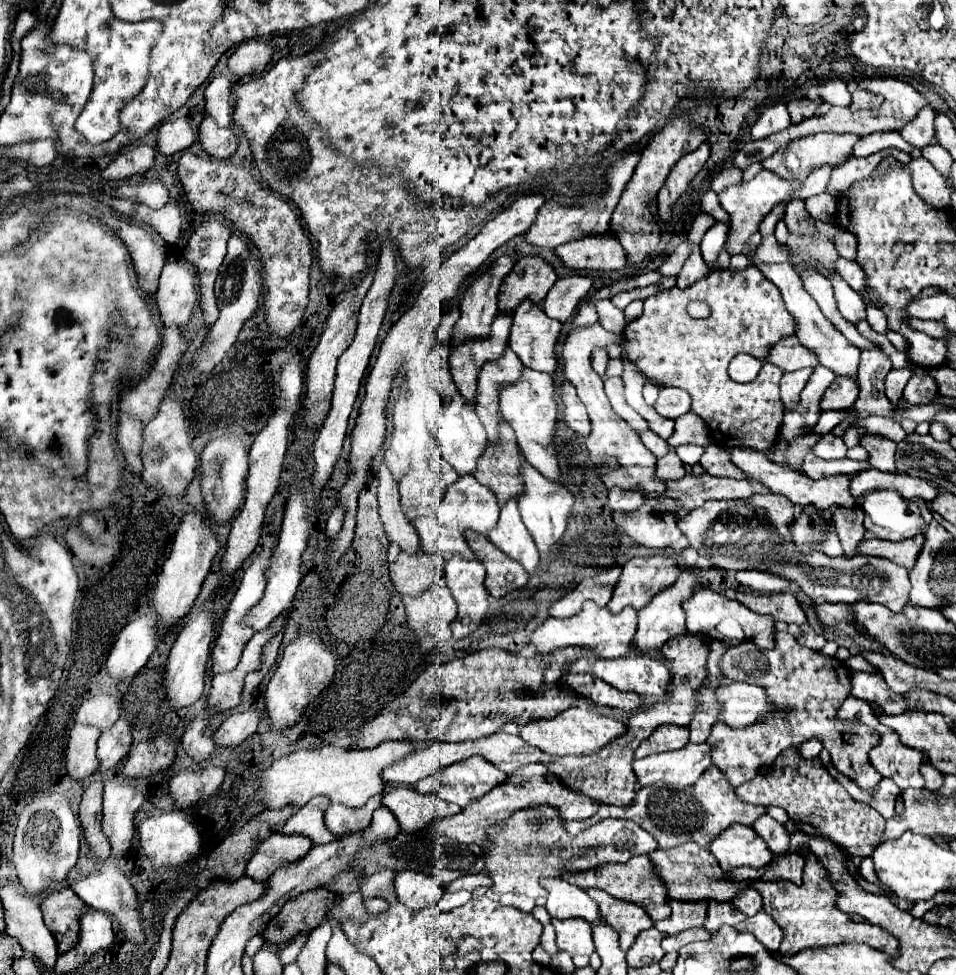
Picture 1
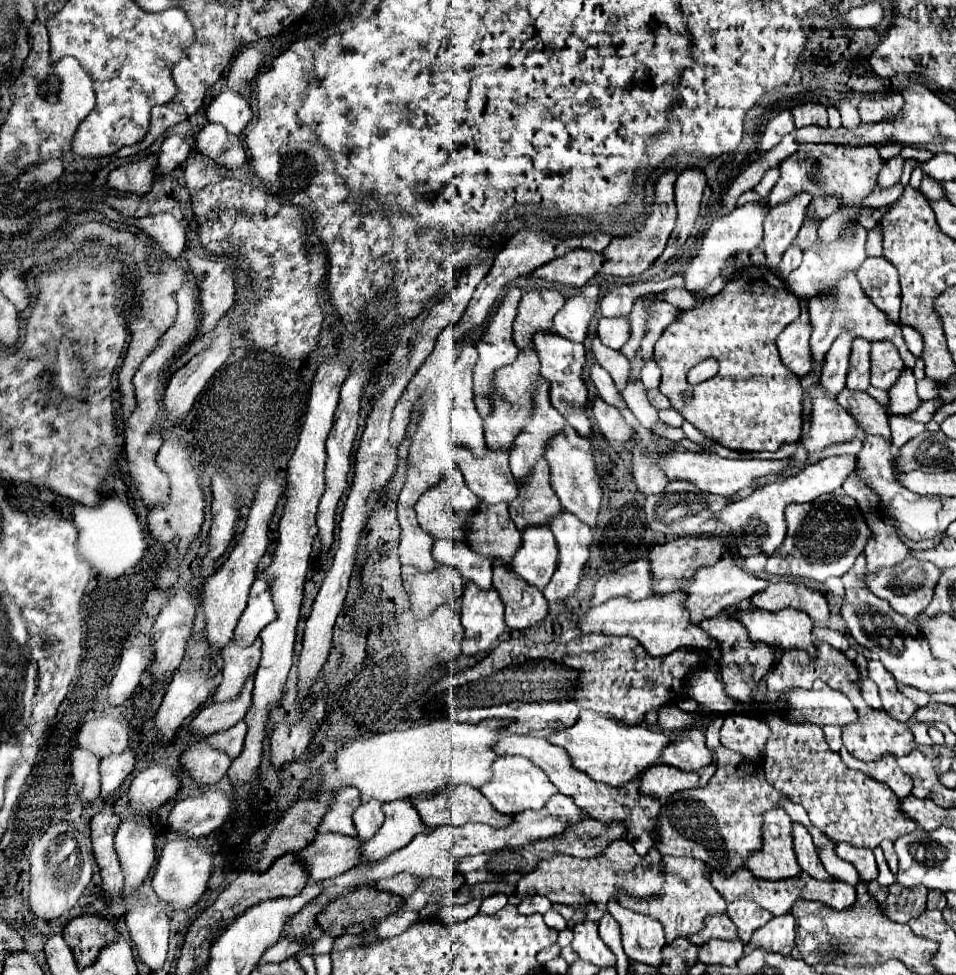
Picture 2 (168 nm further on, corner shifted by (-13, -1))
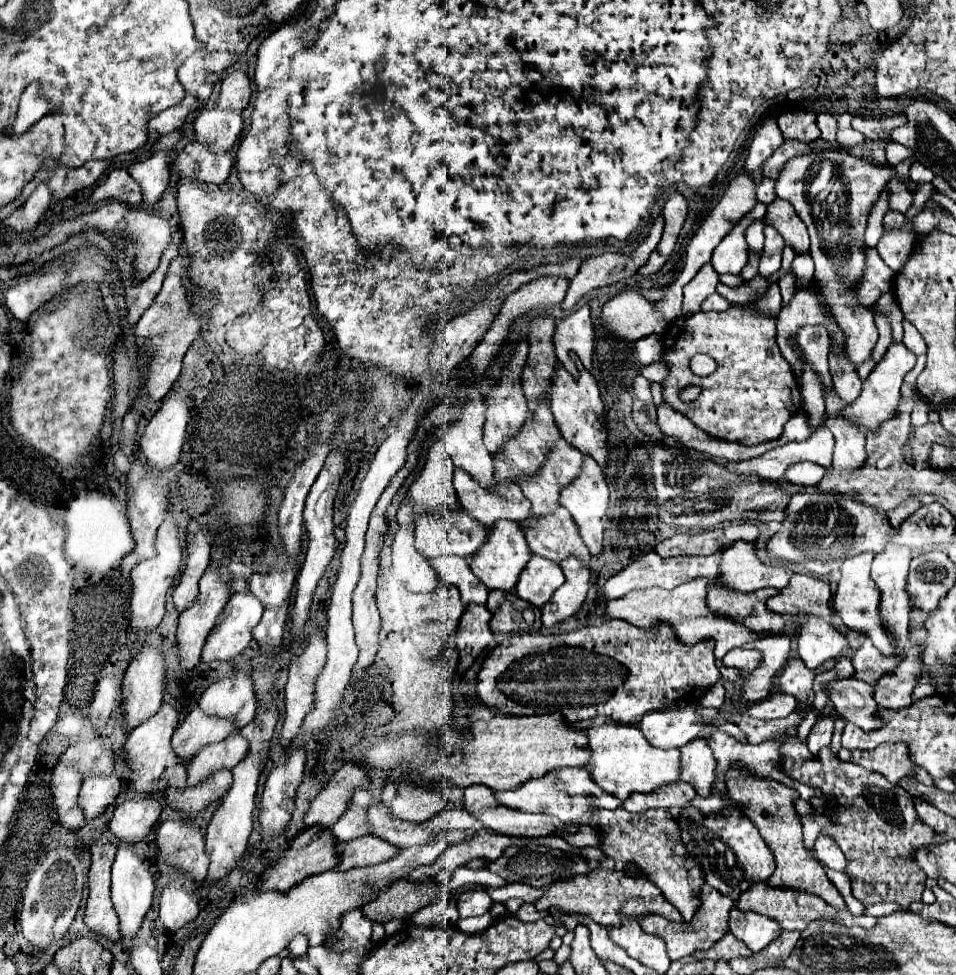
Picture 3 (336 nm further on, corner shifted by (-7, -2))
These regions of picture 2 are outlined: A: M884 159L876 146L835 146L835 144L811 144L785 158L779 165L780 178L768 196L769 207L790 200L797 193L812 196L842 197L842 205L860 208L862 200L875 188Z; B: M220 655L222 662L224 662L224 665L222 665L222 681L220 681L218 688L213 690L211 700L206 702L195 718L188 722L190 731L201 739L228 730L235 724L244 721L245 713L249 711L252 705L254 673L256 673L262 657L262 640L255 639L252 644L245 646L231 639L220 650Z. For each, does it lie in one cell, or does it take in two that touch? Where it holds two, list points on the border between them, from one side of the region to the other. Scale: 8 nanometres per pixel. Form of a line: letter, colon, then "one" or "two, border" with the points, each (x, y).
A: one
B: two, border (253, 673), (234, 697), (224, 701), (211, 700)

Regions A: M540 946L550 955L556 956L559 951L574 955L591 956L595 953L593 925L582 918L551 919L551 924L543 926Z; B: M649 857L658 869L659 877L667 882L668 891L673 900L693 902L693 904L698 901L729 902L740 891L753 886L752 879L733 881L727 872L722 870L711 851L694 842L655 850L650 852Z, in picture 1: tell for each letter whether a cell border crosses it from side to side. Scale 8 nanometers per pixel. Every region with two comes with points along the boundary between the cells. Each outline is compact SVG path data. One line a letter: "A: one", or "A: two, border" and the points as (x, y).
A: two, border (551, 923), (554, 929), (555, 943), (559, 950)
B: one

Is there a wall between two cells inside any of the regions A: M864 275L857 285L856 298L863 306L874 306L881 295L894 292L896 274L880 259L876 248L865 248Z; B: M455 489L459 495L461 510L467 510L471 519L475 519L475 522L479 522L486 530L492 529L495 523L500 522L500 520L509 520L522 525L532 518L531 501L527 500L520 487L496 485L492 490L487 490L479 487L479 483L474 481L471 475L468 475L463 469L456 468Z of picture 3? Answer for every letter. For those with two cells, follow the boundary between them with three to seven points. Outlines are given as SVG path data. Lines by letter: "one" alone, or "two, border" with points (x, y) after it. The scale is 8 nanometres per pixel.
A: one
B: one

